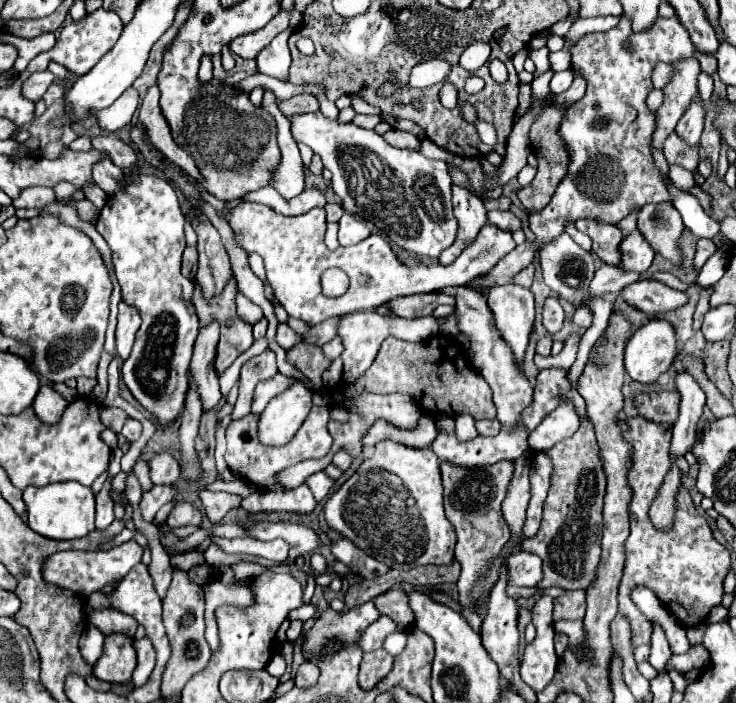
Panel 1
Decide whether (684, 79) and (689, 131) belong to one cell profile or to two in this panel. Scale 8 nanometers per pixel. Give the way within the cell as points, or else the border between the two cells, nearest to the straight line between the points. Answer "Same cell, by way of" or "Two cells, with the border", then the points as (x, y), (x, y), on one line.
Two cells, with the border (675, 132), (678, 121), (680, 121), (692, 99), (697, 94)

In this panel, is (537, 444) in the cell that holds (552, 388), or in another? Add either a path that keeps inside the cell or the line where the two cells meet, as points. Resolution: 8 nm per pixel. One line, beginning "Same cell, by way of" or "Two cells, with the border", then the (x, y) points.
Two cells, with the border (531, 432), (564, 401), (572, 404), (580, 421)

